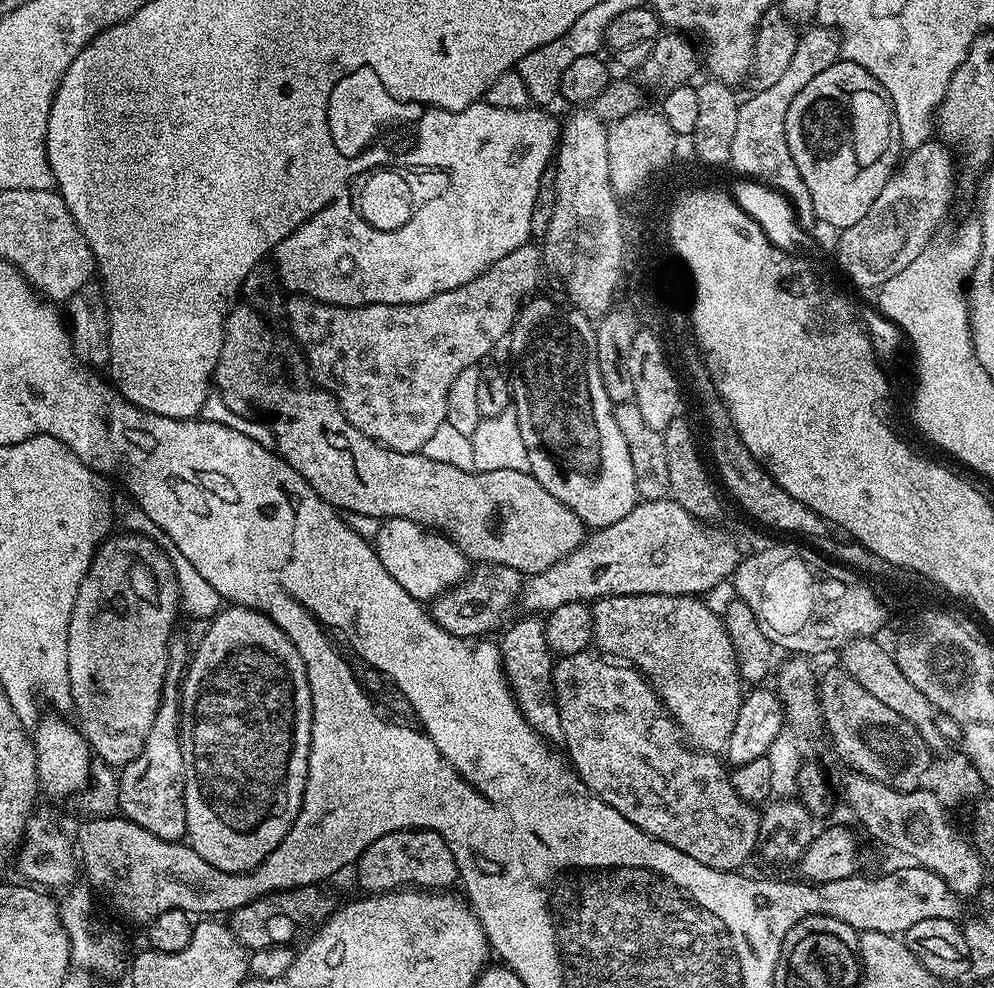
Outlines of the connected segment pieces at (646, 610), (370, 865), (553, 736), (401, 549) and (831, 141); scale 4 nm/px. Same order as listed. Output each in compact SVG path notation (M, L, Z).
M646 594L645 596L604 596L591 605L592 610L592 638L595 647L601 653L621 661L630 662L632 667L637 668L651 684L652 689L660 695L660 701L664 709L676 720L676 725L687 743L691 744L697 752L711 752L720 754L725 751L730 742L730 734L734 734L734 722L738 722L738 710L742 706L746 695L740 679L740 670L736 661L734 646L730 642L730 634L726 634L723 615L716 612L708 604L703 604L700 596L659 596L658 594Z
M427 828L391 832L378 838L378 842L370 842L370 846L366 846L364 853L356 859L354 871L356 871L357 882L364 887L363 891L368 894L395 892L401 888L410 887L421 890L448 890L453 887L452 883L455 885L458 880L454 854L450 850L450 846L446 846L446 842L438 833Z
M524 614L521 617L521 620L514 621L512 625L509 623L505 627L504 637L499 637L498 640L504 672L508 675L508 685L512 687L512 695L516 698L516 704L531 728L549 742L555 742L555 740L560 742L564 738L562 718L558 718L556 695L552 689L554 653L548 647L546 624L536 614Z
M406 518L384 520L376 535L374 547L378 562L386 566L390 578L394 578L394 582L398 582L398 586L402 586L406 594L421 602L435 600L437 596L460 583L470 571L468 557L462 554L462 550L458 550L453 540Z
M843 58L836 60L834 66L822 70L822 74L818 74L818 78L812 79L806 85L806 90L802 90L802 94L798 94L798 98L794 98L794 102L790 102L790 110L786 114L786 142L790 146L790 155L794 157L794 162L798 166L799 172L802 173L806 186L810 189L810 202L814 202L814 214L817 221L821 225L829 224L830 227L836 228L835 230L849 228L854 226L854 222L862 222L862 218L866 218L866 210L870 210L870 206L874 206L874 198L878 198L878 194L882 194L882 186L886 186L886 182L892 177L902 159L898 122L888 93L874 78L874 74L870 74L862 66Z

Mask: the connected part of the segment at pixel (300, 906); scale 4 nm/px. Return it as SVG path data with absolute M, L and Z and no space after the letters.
M311 884L305 888L272 892L269 896L236 908L227 917L226 923L243 948L255 950L291 945L291 940L299 934L300 928L308 928L311 924L319 926L332 915L334 903L332 904L331 898L322 889L323 887Z

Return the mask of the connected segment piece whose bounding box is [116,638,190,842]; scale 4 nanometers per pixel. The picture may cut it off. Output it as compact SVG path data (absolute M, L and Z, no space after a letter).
M180 638L173 639L168 646L168 676L164 680L164 696L160 699L150 734L146 742L130 763L118 772L116 802L123 819L150 830L163 840L183 841L188 834L186 826L186 762L180 745L180 693L182 681L190 663L190 644Z

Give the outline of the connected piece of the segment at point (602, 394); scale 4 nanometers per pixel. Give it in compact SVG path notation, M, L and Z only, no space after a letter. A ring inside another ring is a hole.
M539 296L529 299L521 307L510 333L512 352L516 355L510 371L512 404L529 455L528 471L541 486L550 490L550 494L554 494L554 498L558 498L558 502L574 510L589 529L605 528L626 518L626 514L634 510L638 497L630 450L626 450L626 438L622 438L622 430L618 430L613 402L606 394L606 386L602 386L596 329L585 313Z

